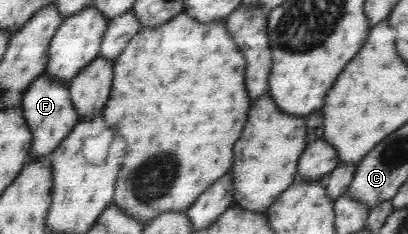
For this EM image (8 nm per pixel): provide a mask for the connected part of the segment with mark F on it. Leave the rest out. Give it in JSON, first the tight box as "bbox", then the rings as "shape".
{"bbox":[21,72,79,162],"shape":[[[44,72],[22,94],[21,108],[26,124],[28,124],[28,131],[32,136],[29,159],[46,162],[52,152],[56,150],[56,146],[60,145],[60,142],[68,136],[74,128],[74,124],[79,120],[76,108],[72,106],[72,100],[70,100],[68,85],[60,80],[52,80],[52,76],[48,76],[48,72]]]}

